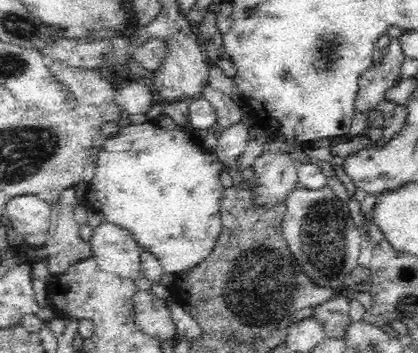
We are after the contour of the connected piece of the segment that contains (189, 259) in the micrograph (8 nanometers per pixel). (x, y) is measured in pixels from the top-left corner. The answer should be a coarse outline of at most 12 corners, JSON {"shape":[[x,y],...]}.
{"shape":[[129,123],[85,205],[186,275],[224,226],[223,166],[190,132]]}

